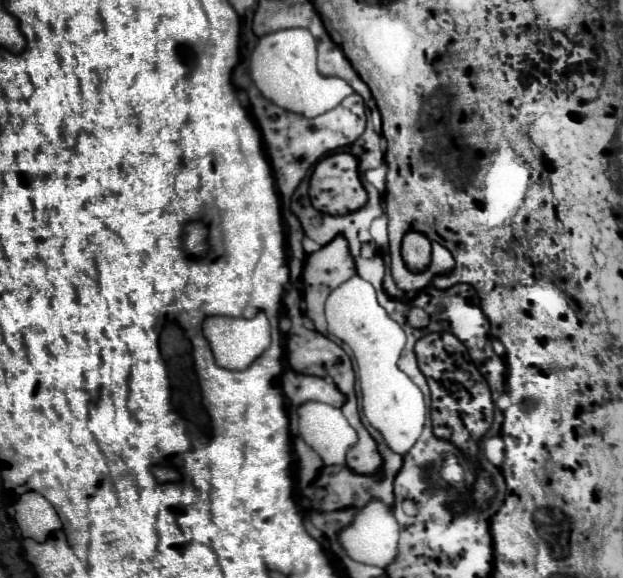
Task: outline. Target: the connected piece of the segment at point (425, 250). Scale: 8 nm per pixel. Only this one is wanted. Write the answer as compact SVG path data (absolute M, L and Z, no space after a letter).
M407 231L403 237L401 255L409 269L421 271L431 261L431 241L419 231Z

